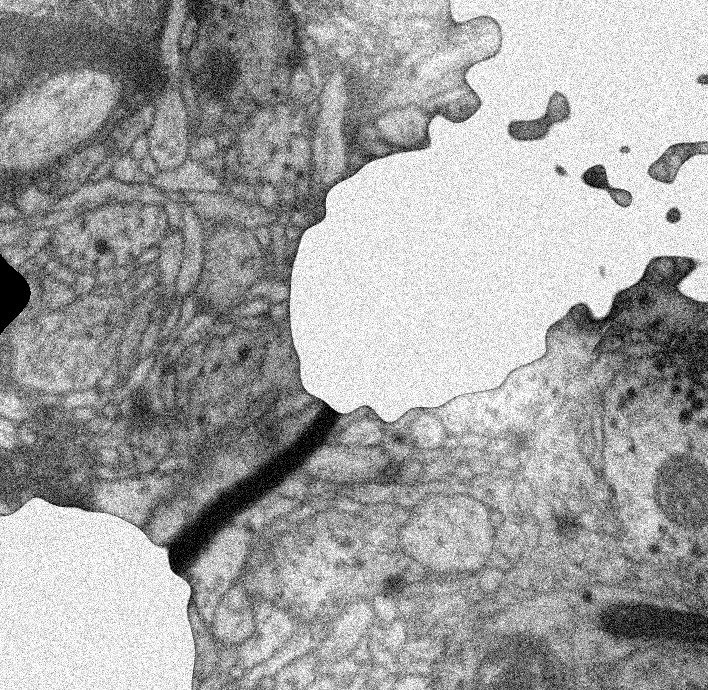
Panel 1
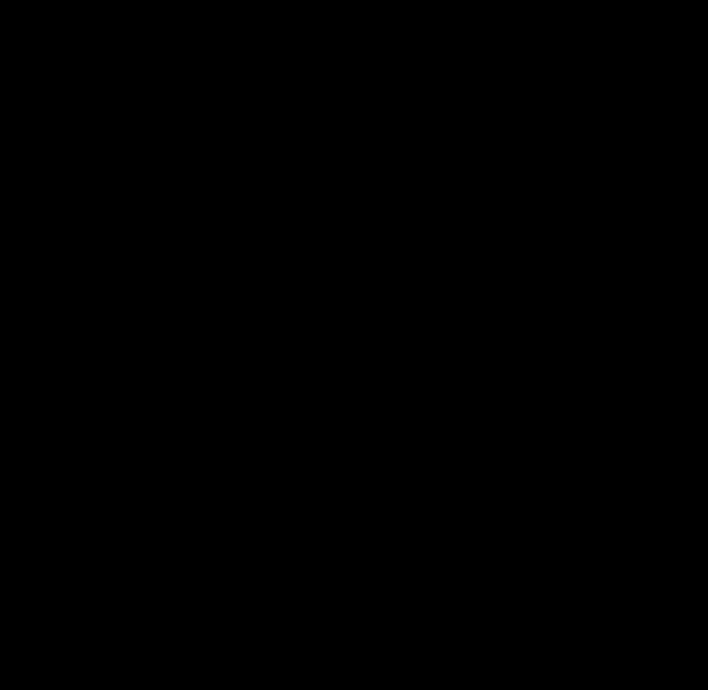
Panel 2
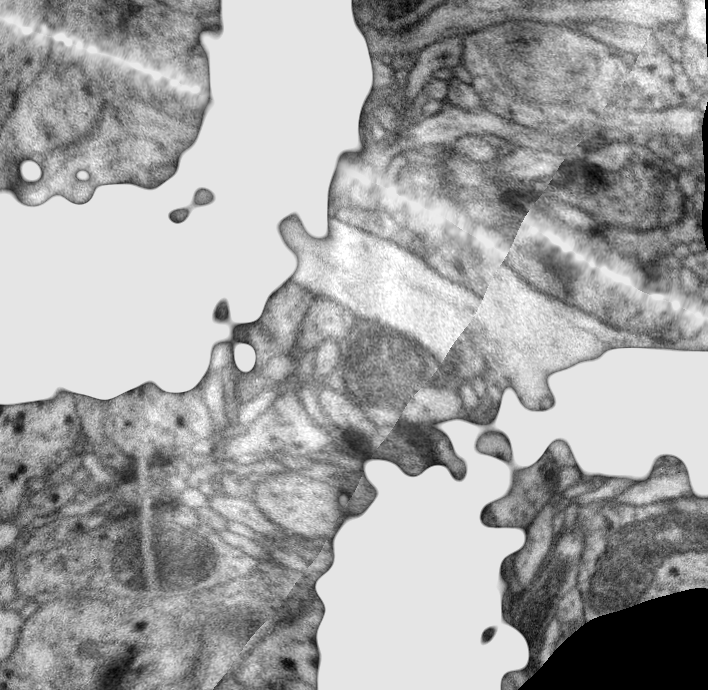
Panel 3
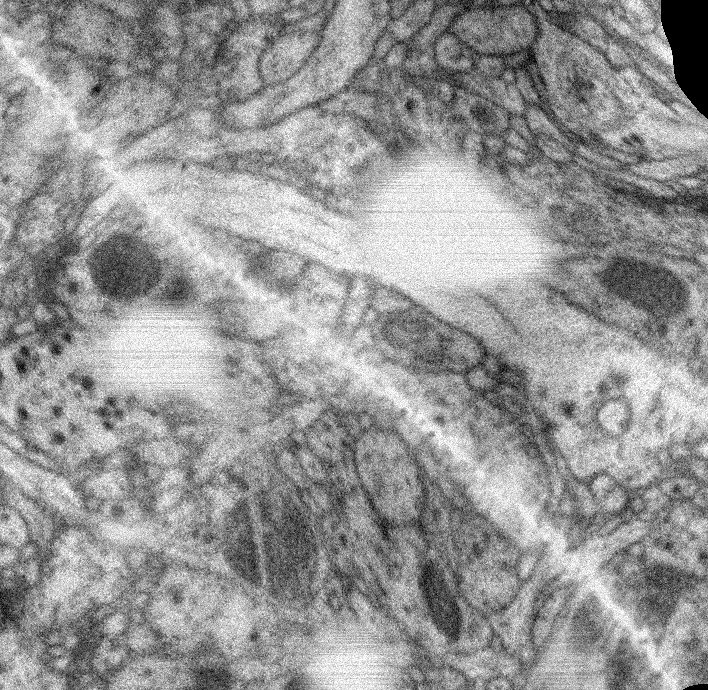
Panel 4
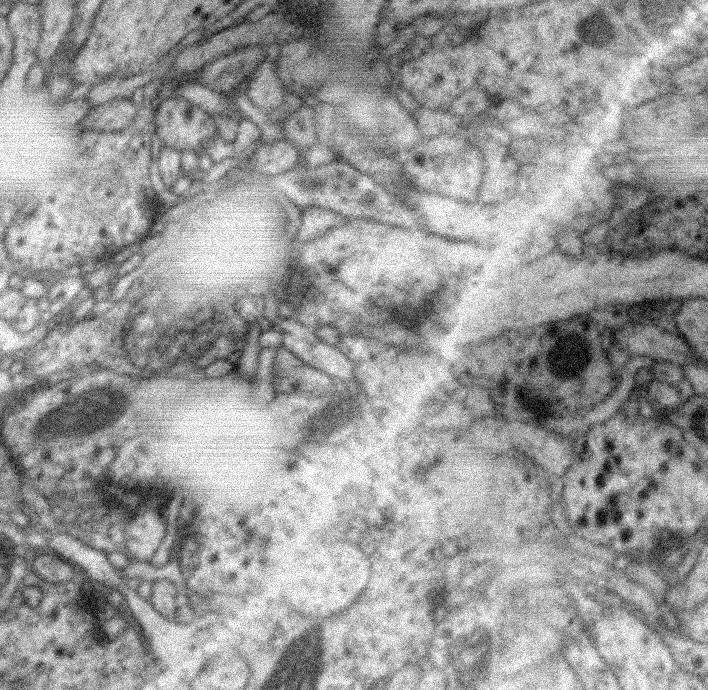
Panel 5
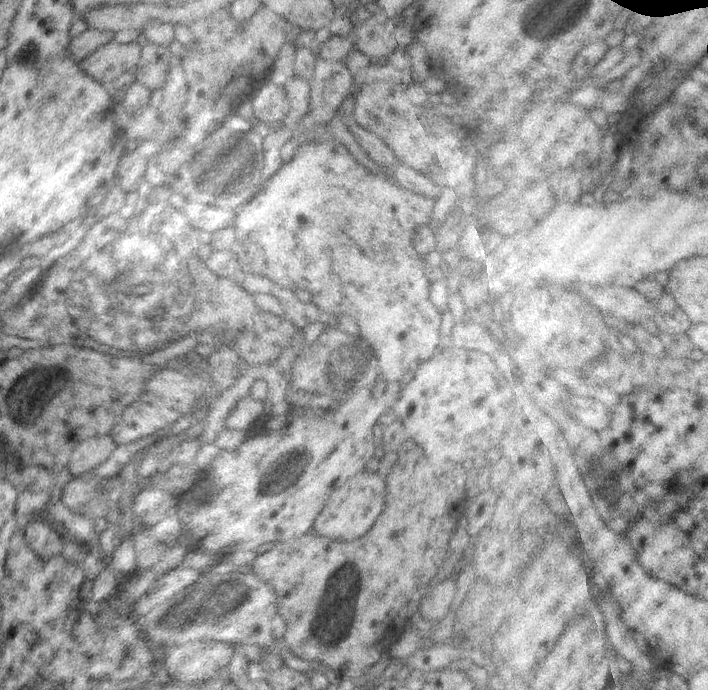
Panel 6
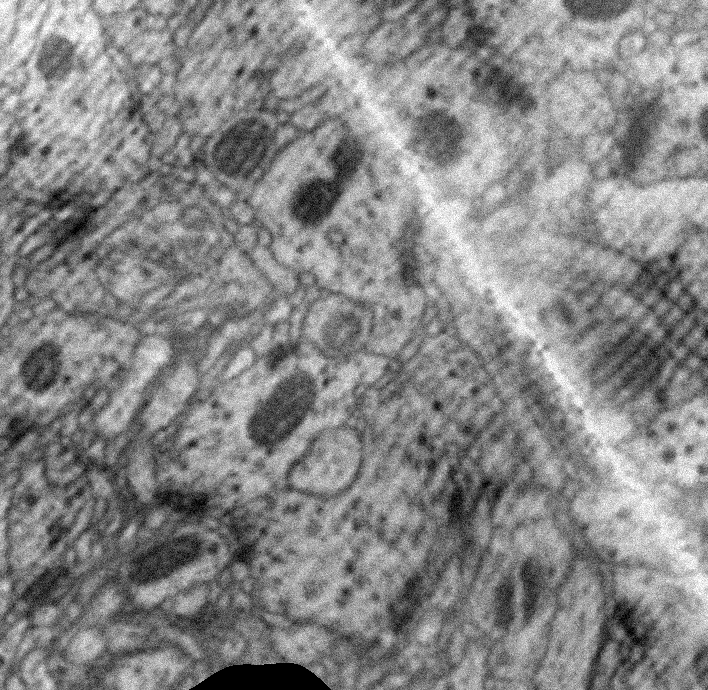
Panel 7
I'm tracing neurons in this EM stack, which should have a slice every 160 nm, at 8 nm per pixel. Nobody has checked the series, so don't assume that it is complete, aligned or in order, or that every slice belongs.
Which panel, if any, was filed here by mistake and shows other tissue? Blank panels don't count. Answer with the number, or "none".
none

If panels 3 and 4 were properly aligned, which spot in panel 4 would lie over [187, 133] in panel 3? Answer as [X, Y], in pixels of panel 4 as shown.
[240, 128]

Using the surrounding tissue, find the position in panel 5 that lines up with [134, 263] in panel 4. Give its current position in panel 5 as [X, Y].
[563, 358]

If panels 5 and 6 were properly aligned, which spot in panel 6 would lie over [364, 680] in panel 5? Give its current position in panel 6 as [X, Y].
[393, 612]

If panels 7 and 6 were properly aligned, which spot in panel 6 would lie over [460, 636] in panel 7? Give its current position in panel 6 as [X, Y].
[449, 627]

